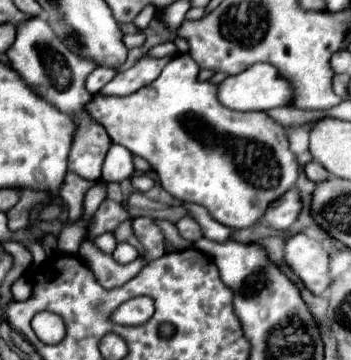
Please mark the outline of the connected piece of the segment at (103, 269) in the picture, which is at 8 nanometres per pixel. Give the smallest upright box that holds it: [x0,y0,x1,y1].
[79,240,145,288]

